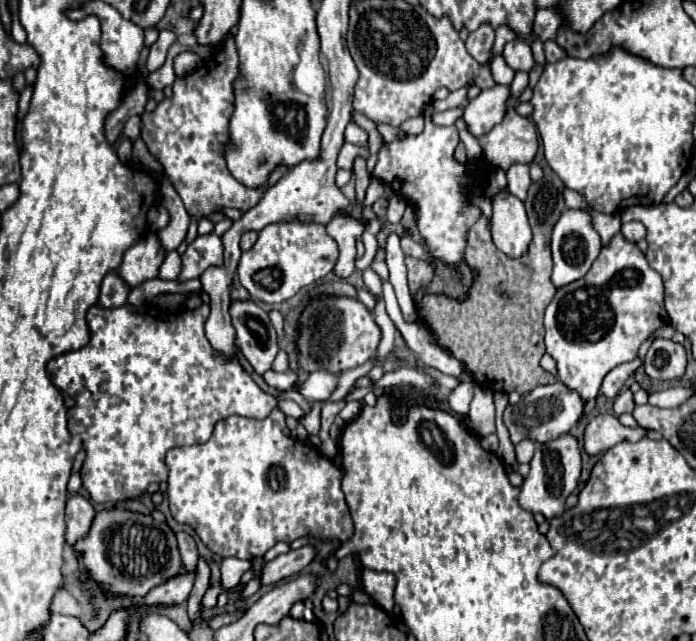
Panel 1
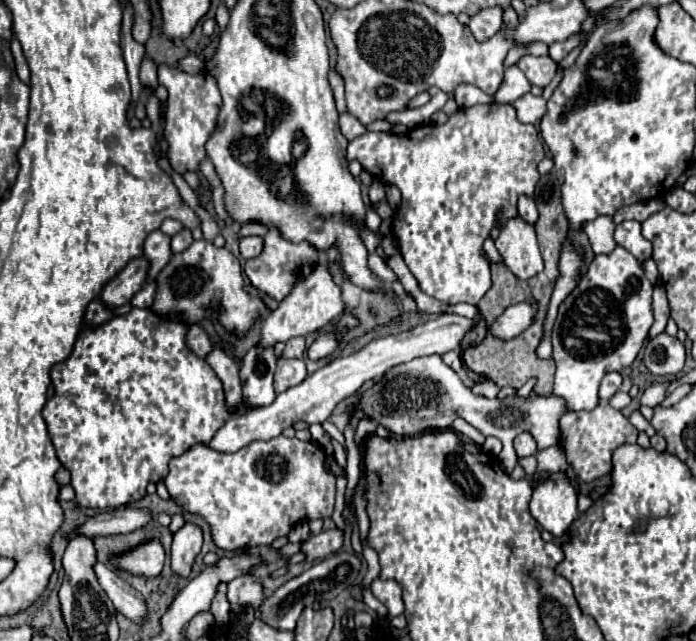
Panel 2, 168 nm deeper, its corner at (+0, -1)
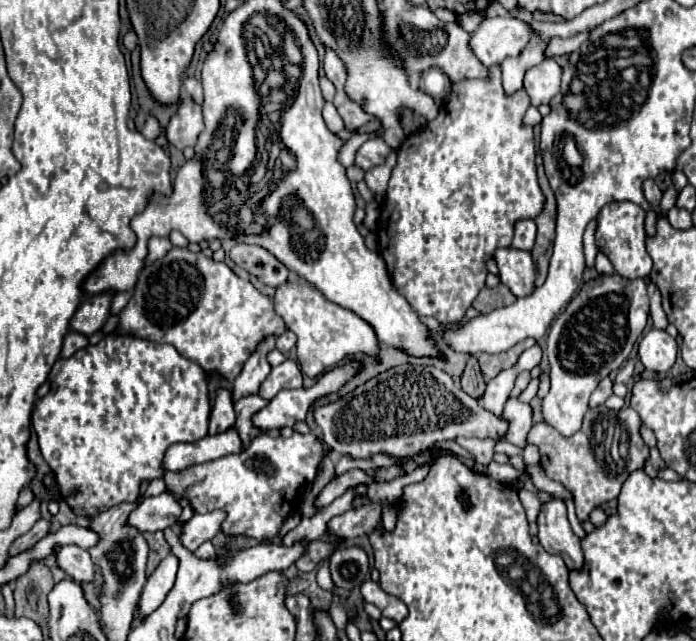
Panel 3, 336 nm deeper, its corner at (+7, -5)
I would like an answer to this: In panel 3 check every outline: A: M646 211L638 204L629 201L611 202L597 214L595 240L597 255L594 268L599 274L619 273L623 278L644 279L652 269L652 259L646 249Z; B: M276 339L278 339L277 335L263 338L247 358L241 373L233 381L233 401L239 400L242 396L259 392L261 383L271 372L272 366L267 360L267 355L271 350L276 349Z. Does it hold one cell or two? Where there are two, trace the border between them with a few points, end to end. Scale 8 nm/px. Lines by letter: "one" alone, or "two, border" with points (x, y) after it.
A: two, border (598, 251), (601, 251), (606, 256), (614, 270)
B: one

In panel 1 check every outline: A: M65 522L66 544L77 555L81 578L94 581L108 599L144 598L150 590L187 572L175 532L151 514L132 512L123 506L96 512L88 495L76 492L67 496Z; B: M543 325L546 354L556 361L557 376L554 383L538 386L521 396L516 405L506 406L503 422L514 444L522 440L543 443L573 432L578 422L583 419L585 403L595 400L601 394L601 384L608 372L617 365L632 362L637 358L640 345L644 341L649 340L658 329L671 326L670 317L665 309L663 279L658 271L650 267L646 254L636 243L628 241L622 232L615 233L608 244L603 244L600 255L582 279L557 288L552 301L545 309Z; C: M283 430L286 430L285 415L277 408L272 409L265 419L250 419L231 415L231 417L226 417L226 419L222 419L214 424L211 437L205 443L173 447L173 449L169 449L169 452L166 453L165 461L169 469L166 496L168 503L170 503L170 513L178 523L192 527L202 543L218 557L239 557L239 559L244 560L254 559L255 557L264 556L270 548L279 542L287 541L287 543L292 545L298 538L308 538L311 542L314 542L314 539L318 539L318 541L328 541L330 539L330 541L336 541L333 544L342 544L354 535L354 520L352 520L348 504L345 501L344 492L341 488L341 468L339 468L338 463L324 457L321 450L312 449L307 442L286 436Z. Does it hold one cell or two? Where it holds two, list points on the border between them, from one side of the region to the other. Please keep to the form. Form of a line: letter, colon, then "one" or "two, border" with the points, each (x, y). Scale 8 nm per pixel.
A: two, border (96, 512), (86, 532), (70, 545)
B: two, border (556, 379), (573, 388), (585, 402)
C: one

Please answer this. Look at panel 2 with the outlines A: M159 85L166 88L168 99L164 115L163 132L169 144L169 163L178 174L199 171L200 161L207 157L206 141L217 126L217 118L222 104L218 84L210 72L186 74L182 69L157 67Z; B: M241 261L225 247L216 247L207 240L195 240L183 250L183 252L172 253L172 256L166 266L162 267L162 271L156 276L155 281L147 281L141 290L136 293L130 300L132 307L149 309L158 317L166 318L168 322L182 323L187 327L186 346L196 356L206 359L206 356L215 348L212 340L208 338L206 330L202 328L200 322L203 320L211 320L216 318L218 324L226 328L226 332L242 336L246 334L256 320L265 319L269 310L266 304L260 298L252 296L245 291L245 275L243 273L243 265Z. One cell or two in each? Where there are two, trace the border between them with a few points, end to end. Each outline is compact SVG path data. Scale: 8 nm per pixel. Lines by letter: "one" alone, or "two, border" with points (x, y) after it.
A: one
B: two, border (155, 281), (155, 292), (149, 309)

